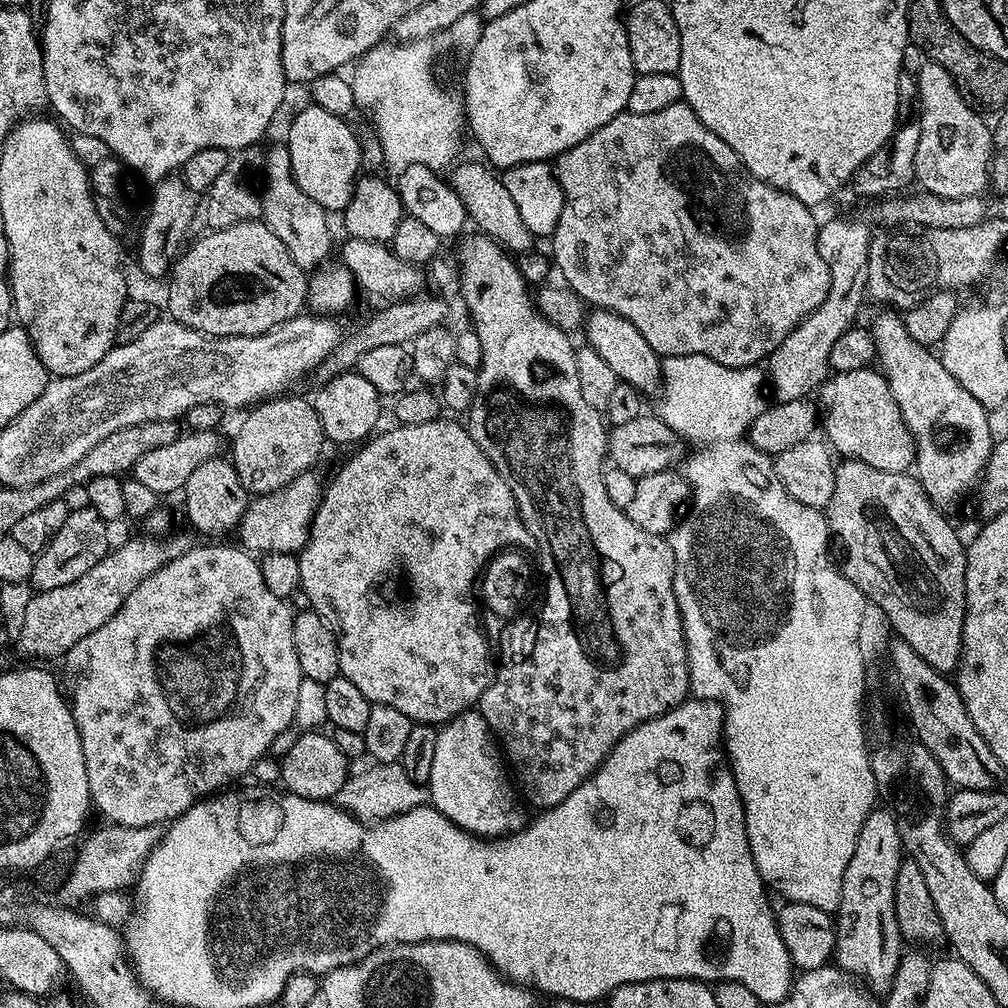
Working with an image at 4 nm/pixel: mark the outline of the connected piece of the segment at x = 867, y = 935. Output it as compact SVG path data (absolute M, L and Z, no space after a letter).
M877 806L866 822L862 822L858 842L854 842L854 854L850 854L846 874L842 874L842 898L834 913L834 960L842 971L859 978L876 994L888 991L902 953L902 937L898 930L898 918L894 914L894 882L900 861L905 856L898 822L887 807Z

